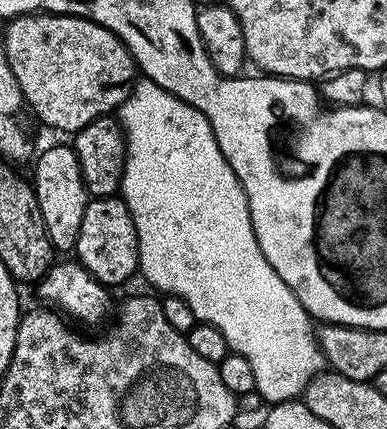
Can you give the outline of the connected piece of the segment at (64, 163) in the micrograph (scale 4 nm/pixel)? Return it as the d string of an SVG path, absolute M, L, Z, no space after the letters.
M73 146L50 147L38 160L35 158L34 179L32 186L34 196L40 205L40 217L46 226L46 232L50 238L50 244L55 252L73 252L78 245L80 237L80 225L84 221L88 192L86 183L82 180L80 161L76 157Z

